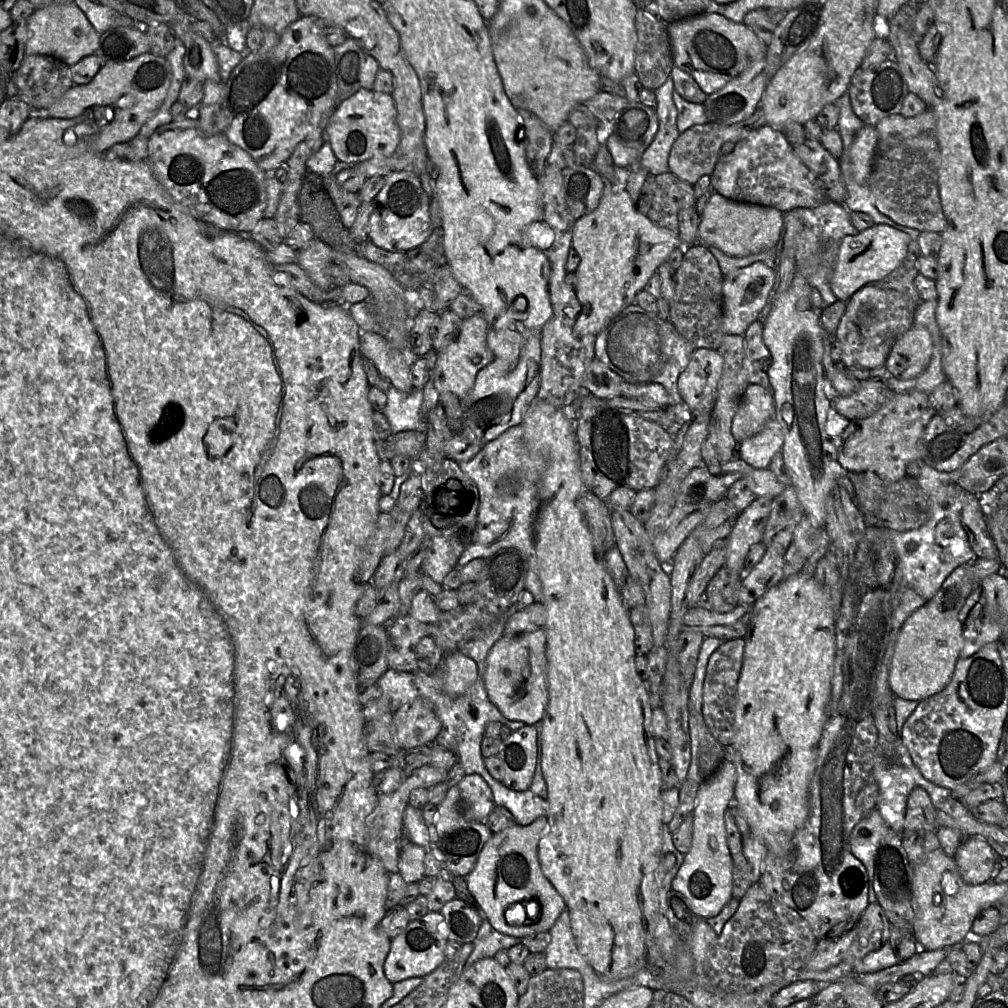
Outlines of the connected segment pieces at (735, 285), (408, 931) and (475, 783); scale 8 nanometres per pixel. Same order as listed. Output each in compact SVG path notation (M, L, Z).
M762 262L737 269L724 277L721 325L724 334L743 335L750 324L762 317L772 299L772 291L777 279L778 273L774 265L766 265Z
M429 911L417 920L411 920L407 927L395 938L384 963L384 972L392 983L413 977L425 977L434 971L445 959L448 939L444 932L444 918L440 912Z
M479 774L465 775L457 784L460 791L460 811L467 821L485 823L496 804L492 791Z

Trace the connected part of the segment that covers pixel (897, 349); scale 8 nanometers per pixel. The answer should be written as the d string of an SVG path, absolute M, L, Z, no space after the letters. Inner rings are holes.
M913 325L895 341L884 367L899 380L915 378L929 365L932 349L929 332Z

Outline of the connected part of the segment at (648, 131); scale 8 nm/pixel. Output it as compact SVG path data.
M640 102L631 103L611 121L612 134L618 137L622 145L642 154L652 143L659 128L659 120L655 108Z

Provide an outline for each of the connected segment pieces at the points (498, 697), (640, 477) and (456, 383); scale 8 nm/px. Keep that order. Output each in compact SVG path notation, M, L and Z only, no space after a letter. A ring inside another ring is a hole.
M545 630L502 636L486 658L483 681L489 700L505 718L526 725L540 722L548 703Z
M591 393L582 394L571 406L577 416L582 481L589 491L606 501L613 490L626 486L640 491L654 488L663 467L670 460L673 436L656 422L644 419L633 410L612 407Z
M482 313L463 319L459 335L446 348L438 352L436 365L431 370L430 379L439 394L453 393L464 398L472 389L477 373L495 360L487 345L489 326Z

